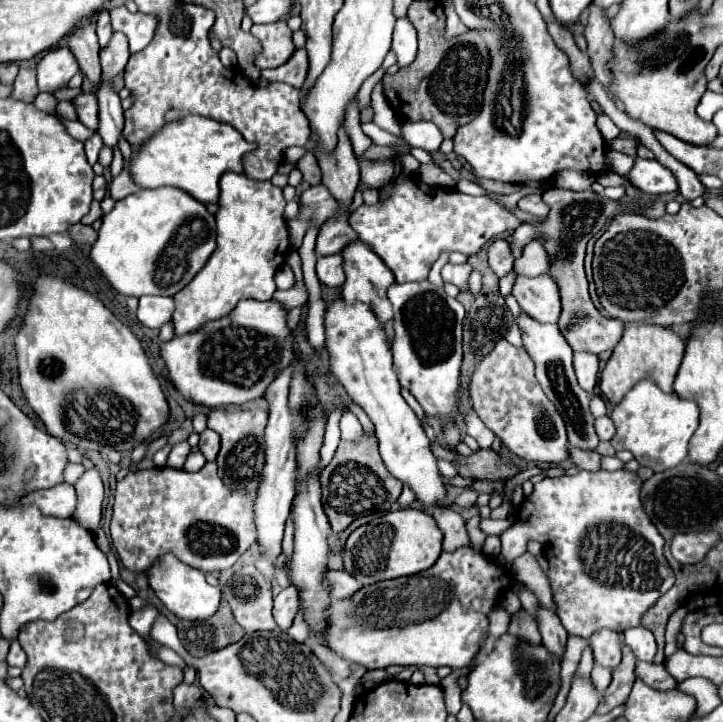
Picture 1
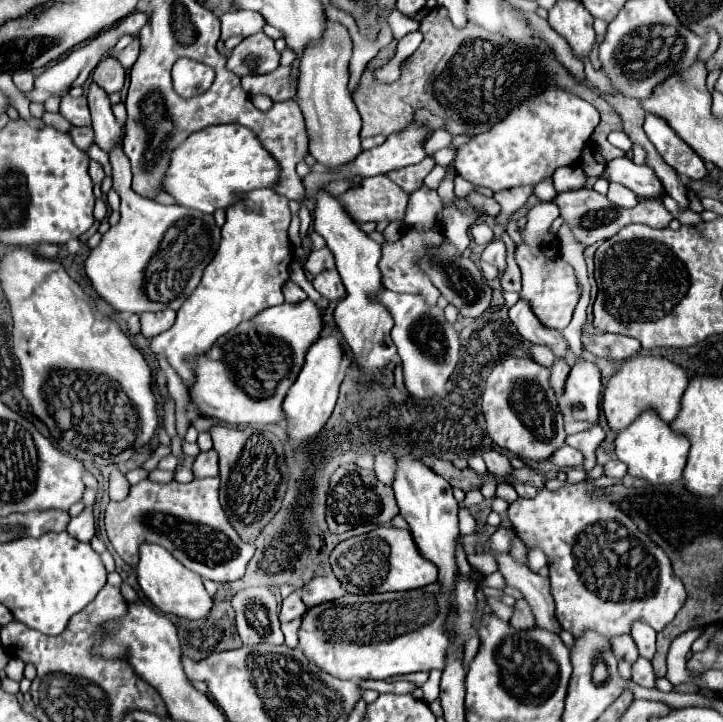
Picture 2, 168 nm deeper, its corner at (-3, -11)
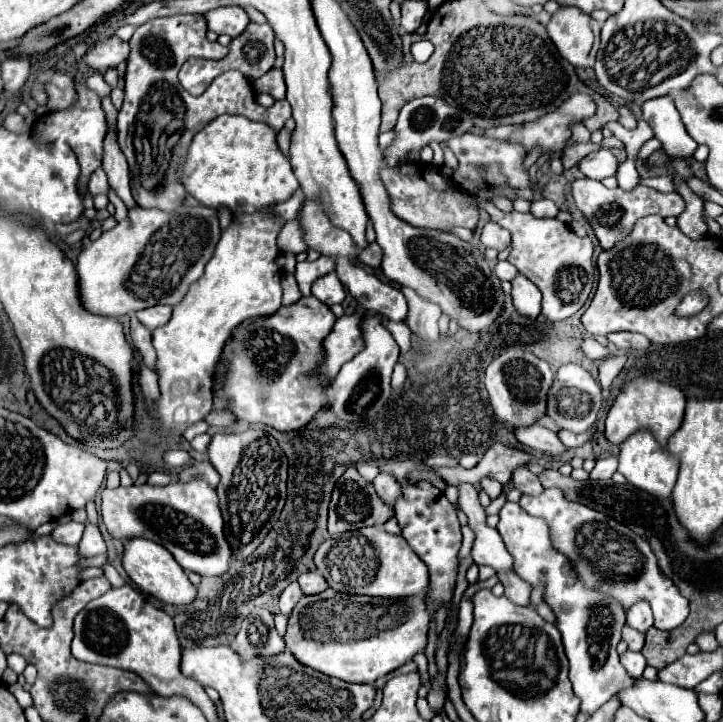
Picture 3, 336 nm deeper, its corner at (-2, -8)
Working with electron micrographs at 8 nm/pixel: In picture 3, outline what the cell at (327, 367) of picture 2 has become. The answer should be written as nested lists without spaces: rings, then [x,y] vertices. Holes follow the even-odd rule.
[[[356,311],[352,315],[344,315],[336,321],[332,333],[324,341],[324,365],[320,369],[320,375],[330,383],[340,367],[350,361],[360,349],[364,349],[364,339],[362,339],[362,329],[360,323],[364,319],[364,311]]]

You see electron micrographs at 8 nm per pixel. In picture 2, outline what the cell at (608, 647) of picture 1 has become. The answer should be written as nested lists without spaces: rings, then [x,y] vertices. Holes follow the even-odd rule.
[[[627,634],[625,636],[615,636],[611,640],[611,648],[613,648],[613,654],[617,656],[617,660],[627,660],[629,664],[633,664],[639,658],[633,638],[627,636]]]

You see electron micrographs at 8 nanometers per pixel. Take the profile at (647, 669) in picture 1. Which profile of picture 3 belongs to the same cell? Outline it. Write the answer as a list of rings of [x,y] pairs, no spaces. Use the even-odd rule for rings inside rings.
[[[626,651],[624,655],[620,655],[620,663],[624,665],[624,669],[628,671],[628,675],[630,677],[640,677],[642,675],[642,671],[644,671],[644,667],[646,667],[646,659],[644,659],[644,655],[642,653],[634,653],[634,651]]]

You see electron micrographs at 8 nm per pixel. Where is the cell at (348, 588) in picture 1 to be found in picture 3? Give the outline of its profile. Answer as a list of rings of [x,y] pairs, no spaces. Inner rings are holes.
[[[308,571],[304,575],[298,577],[298,583],[300,583],[300,589],[304,591],[304,595],[316,595],[316,593],[322,593],[328,583],[324,581],[322,575],[318,575],[316,571]]]

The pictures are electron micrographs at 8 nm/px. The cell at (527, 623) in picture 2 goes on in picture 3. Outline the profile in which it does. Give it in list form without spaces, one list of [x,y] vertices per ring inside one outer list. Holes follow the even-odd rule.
[[[498,571],[498,579],[506,589],[506,597],[516,605],[528,605],[530,603],[530,585],[516,575],[516,571]]]

